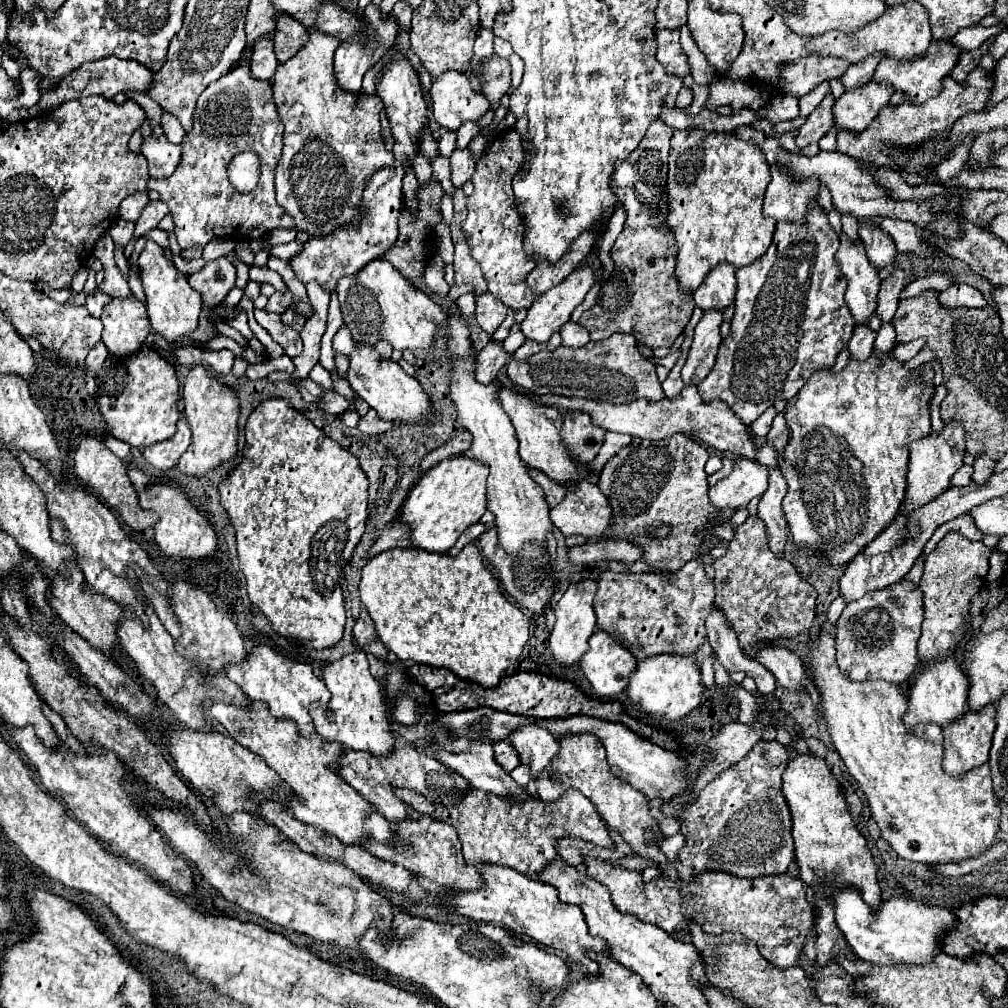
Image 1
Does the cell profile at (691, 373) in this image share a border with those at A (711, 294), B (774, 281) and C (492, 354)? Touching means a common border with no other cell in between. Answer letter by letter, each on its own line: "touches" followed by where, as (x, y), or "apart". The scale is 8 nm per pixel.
A: touches (713, 309)
B: touches (713, 364)
C: apart

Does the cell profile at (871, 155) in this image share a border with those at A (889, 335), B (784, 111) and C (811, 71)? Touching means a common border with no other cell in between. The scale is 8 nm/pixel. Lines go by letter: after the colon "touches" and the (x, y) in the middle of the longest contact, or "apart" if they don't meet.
A: apart
B: apart
C: apart

